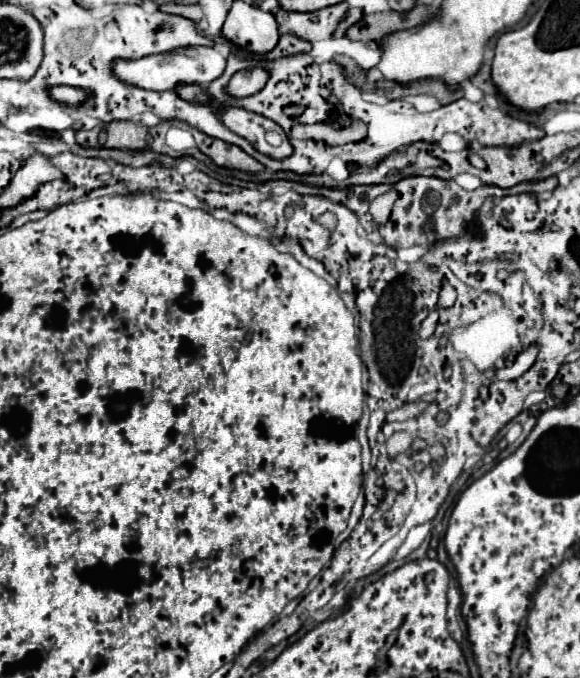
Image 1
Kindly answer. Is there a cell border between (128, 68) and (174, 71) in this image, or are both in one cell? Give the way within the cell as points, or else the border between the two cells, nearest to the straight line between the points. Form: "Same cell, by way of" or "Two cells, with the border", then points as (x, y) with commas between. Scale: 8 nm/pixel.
Same cell, by way of (151, 74)

